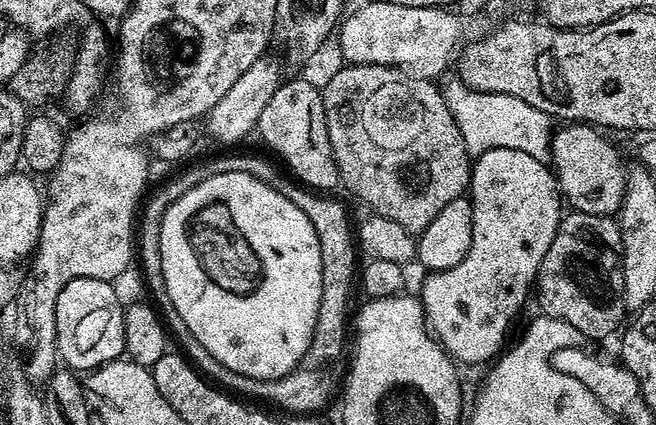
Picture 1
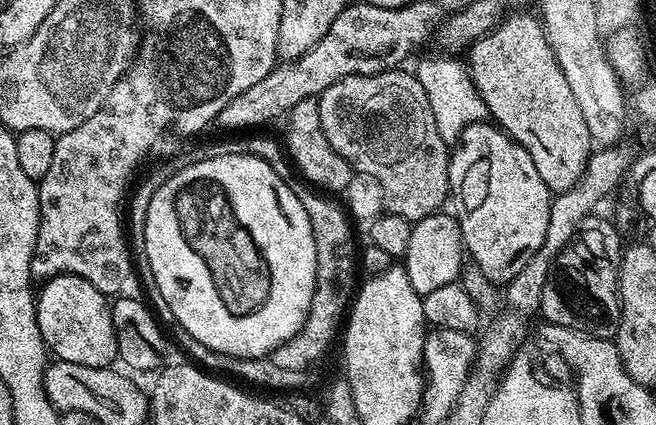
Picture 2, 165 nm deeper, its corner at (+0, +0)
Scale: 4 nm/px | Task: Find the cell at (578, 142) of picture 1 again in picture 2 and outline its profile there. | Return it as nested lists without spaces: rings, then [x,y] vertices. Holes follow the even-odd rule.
[[[516,10],[511,14],[505,15],[500,23],[495,28],[489,29],[484,36],[477,37],[472,41],[470,47],[467,49],[466,67],[468,72],[472,75],[474,86],[478,90],[478,94],[482,94],[482,100],[486,102],[488,107],[489,117],[499,127],[503,128],[517,144],[521,144],[530,154],[530,162],[534,162],[534,167],[538,170],[538,175],[541,176],[542,182],[546,182],[548,191],[555,194],[558,192],[565,192],[570,190],[570,186],[574,186],[582,178],[583,172],[587,169],[588,156],[594,151],[594,141],[590,130],[586,126],[586,118],[582,118],[582,109],[578,107],[578,102],[574,98],[574,93],[570,91],[570,82],[566,82],[566,74],[562,74],[562,66],[558,62],[558,58],[554,54],[554,50],[548,41],[548,33],[545,32],[543,23],[535,15],[527,16],[527,11]]]

